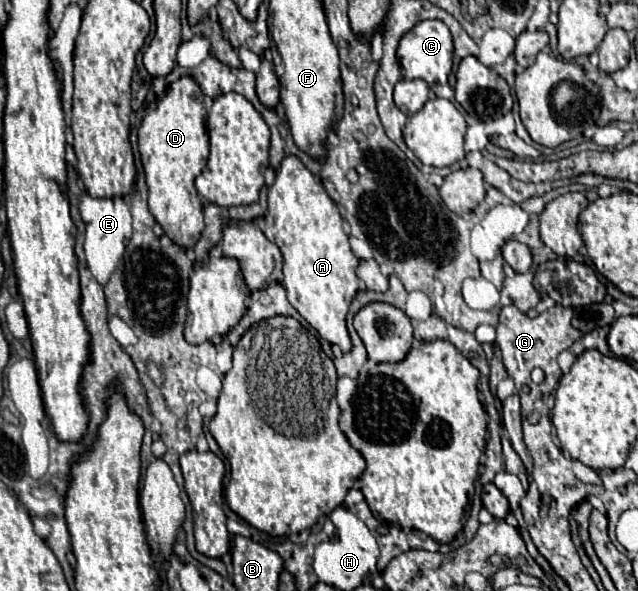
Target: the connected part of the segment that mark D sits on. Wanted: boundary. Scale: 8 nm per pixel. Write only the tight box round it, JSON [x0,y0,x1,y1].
[138,75,210,249]

